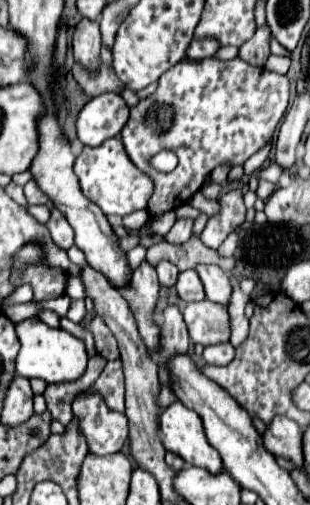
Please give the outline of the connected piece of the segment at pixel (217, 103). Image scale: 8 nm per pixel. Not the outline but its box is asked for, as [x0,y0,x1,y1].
[120,57,290,223]

